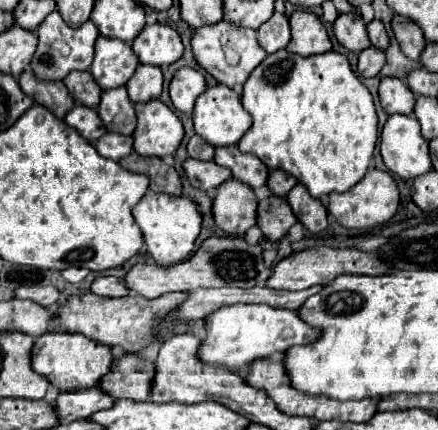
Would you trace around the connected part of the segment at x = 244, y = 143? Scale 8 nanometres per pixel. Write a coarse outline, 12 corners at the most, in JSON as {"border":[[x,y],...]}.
{"border":[[274,52],[246,80],[238,148],[314,198],[378,142],[344,54]]}

